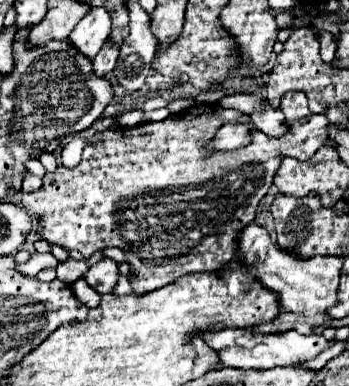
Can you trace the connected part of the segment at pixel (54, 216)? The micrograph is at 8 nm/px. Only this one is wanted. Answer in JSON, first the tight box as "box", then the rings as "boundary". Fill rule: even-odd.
{"box":[22,91,332,295],"boundary":[[[290,91],[290,93],[284,95],[284,97],[286,97],[286,121],[290,123],[290,131],[286,131],[286,135],[282,135],[282,137],[278,137],[278,139],[270,139],[268,135],[264,135],[262,131],[258,131],[258,129],[252,125],[252,119],[250,119],[248,115],[242,115],[240,111],[234,111],[234,109],[216,109],[216,107],[208,107],[208,105],[194,105],[194,107],[190,107],[190,109],[184,109],[184,111],[176,113],[176,117],[168,117],[168,119],[164,119],[164,121],[150,121],[150,123],[142,123],[142,125],[136,125],[136,127],[114,127],[114,123],[112,123],[110,117],[102,117],[102,119],[98,119],[90,129],[86,129],[86,131],[78,133],[78,135],[88,141],[96,131],[102,131],[102,133],[104,133],[104,141],[102,141],[100,145],[86,145],[86,147],[84,147],[84,153],[82,153],[82,161],[80,161],[74,169],[68,169],[68,167],[64,167],[64,165],[60,163],[62,145],[58,145],[58,149],[54,151],[54,155],[56,155],[56,159],[58,159],[58,169],[56,169],[54,173],[46,173],[46,175],[44,175],[44,179],[42,179],[44,185],[42,185],[40,191],[22,195],[22,205],[24,205],[24,209],[28,211],[28,215],[32,215],[32,217],[36,219],[36,223],[38,223],[36,233],[38,233],[44,241],[48,241],[48,243],[60,245],[60,247],[64,247],[64,249],[68,249],[68,251],[80,251],[84,257],[90,257],[90,255],[96,253],[98,249],[106,249],[106,247],[120,247],[120,249],[124,249],[126,261],[132,265],[132,271],[136,273],[136,277],[130,281],[136,295],[150,293],[150,291],[154,291],[154,289],[158,289],[158,287],[164,287],[164,285],[168,285],[168,283],[172,283],[172,281],[176,281],[178,277],[188,275],[188,273],[196,273],[196,271],[216,271],[216,269],[220,269],[222,265],[226,265],[226,263],[236,255],[236,237],[238,237],[238,231],[240,231],[242,227],[246,227],[250,221],[254,221],[256,207],[258,207],[260,199],[266,195],[268,187],[272,185],[272,177],[274,177],[274,173],[276,173],[276,169],[278,169],[280,157],[282,157],[282,155],[290,155],[290,157],[296,157],[296,159],[300,159],[300,161],[306,161],[306,159],[310,159],[322,145],[332,145],[332,141],[328,139],[328,119],[326,119],[326,115],[316,115],[316,113],[308,111],[308,99],[306,99],[306,95],[302,95],[302,91]],[[232,121],[240,121],[240,123],[244,123],[246,127],[250,127],[250,137],[252,137],[250,145],[246,145],[246,147],[242,147],[242,149],[238,149],[238,151],[208,153],[210,139],[214,139],[216,131],[218,131],[222,125],[232,123]],[[194,187],[196,187],[196,193],[162,193],[162,191],[166,191],[166,189],[186,189],[186,191],[190,191],[190,189],[194,189]],[[160,215],[162,215],[164,227],[166,227],[166,229],[170,227],[170,231],[154,231],[154,227],[158,227],[158,223],[154,223],[154,221],[160,221]]]}

